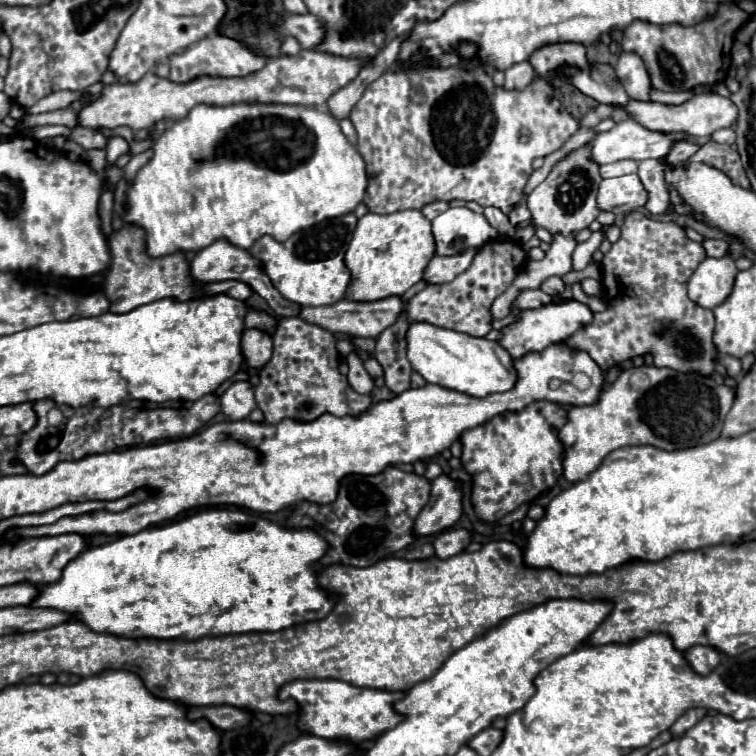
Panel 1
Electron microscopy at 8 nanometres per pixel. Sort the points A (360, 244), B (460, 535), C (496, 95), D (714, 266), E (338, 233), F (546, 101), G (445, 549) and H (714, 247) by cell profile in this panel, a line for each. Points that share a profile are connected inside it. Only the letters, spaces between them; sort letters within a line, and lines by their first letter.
A
B G
C F
D
E
H

